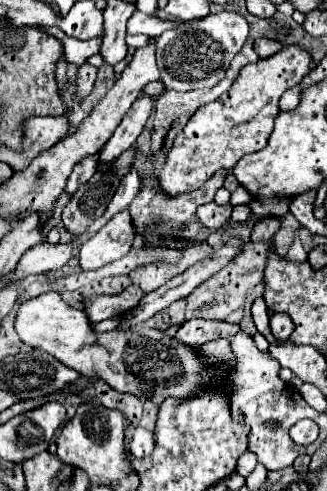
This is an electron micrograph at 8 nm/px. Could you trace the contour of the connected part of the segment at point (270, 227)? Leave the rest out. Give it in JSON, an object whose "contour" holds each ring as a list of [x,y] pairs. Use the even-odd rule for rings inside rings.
{"contour":[[[261,218],[255,222],[253,226],[253,234],[251,234],[251,242],[263,242],[269,244],[275,240],[277,232],[279,232],[279,218]]]}

